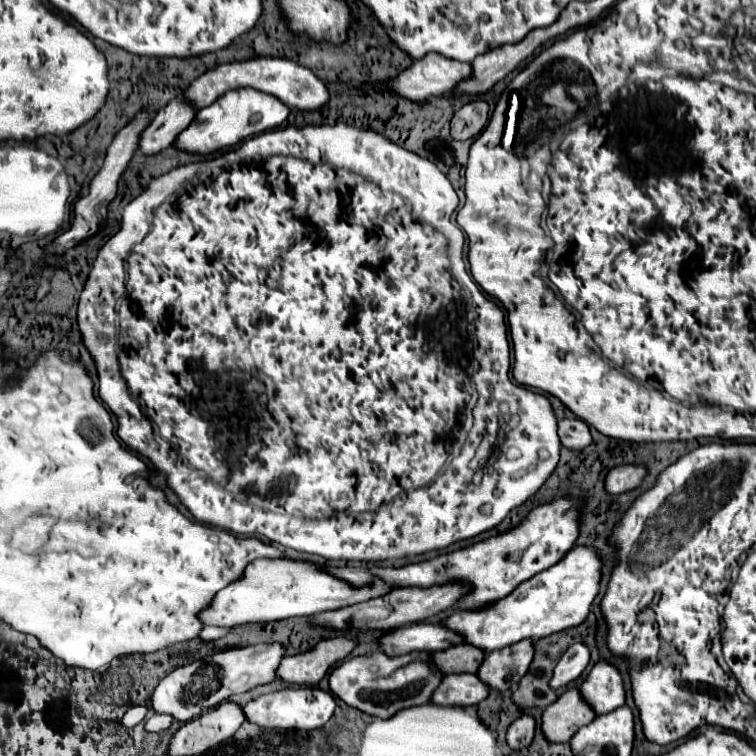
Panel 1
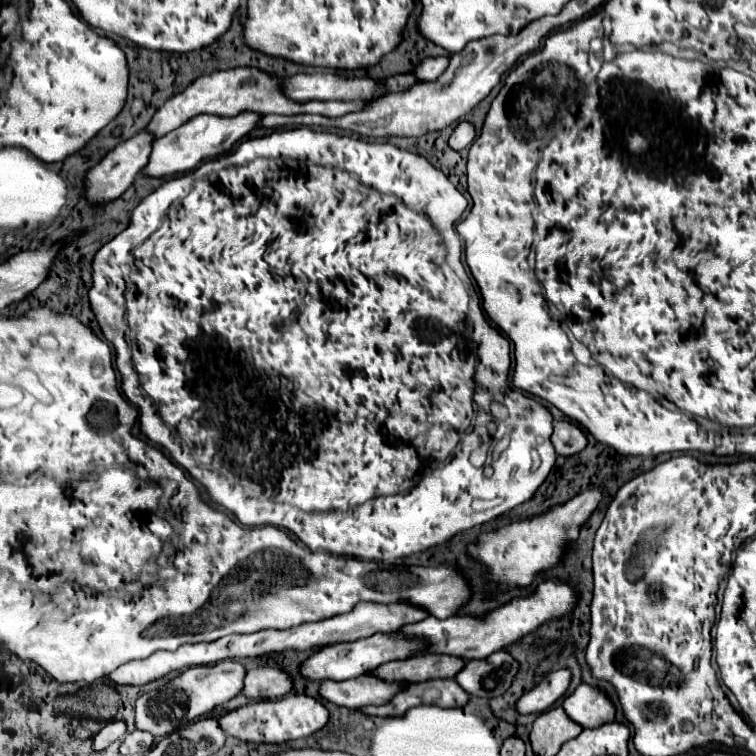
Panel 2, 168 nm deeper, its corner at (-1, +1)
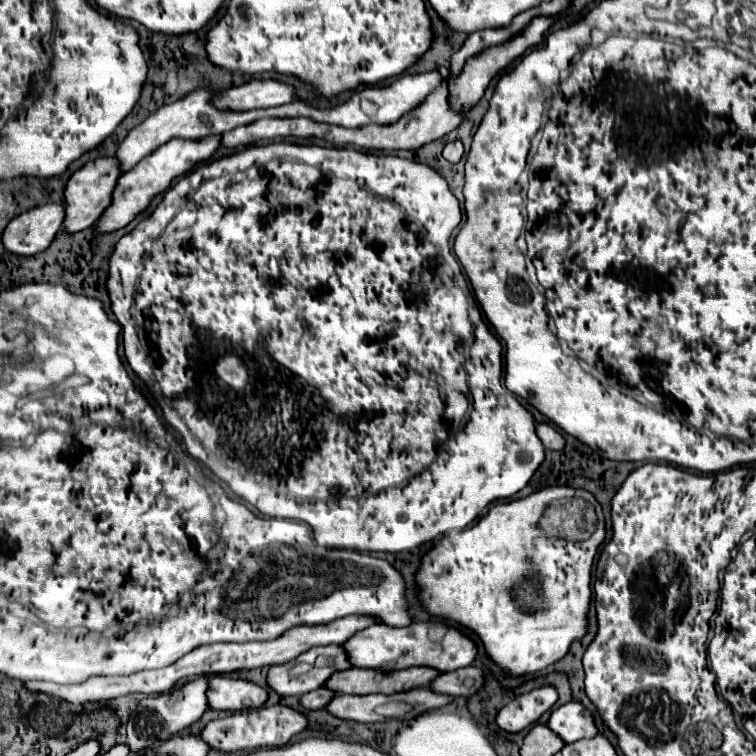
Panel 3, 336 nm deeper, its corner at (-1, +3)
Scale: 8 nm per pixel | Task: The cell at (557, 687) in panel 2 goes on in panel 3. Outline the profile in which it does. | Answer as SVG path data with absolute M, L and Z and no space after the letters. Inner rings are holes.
M540 687L526 695L512 699L496 715L496 725L508 733L520 733L528 725L536 723L558 699L554 687Z

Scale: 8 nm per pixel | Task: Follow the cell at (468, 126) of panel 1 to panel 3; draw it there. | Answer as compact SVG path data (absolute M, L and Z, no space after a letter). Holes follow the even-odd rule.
M450 141L450 143L446 143L442 155L444 155L446 161L450 161L450 163L458 163L458 161L462 159L462 153L464 153L462 143L460 143L460 141Z

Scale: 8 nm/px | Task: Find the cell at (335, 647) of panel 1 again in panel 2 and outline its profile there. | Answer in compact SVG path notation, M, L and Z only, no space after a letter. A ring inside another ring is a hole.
M264 665L250 667L248 677L244 679L244 695L254 699L274 699L284 697L292 691L294 683L290 673L284 667Z

